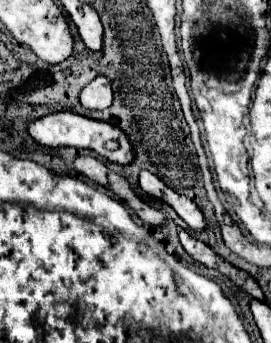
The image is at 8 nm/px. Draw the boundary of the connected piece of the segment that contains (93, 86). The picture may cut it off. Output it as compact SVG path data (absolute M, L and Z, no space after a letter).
M96 76L80 92L80 104L88 110L104 110L112 104L112 88L106 76Z

